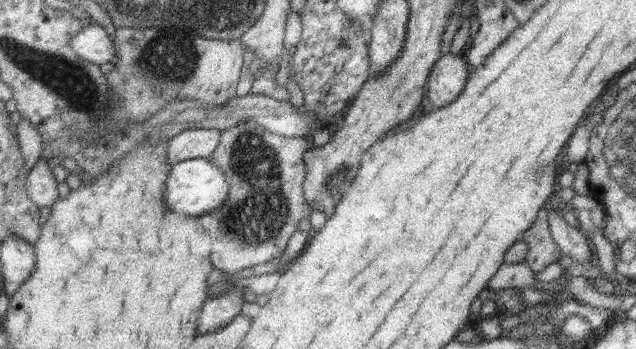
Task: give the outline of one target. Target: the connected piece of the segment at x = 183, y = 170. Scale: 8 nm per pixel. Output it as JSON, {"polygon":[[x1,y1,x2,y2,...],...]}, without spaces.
{"polygon":[[191,158,171,165,165,180,163,199,172,212,184,213,188,216,200,216,208,210,220,206,228,194,229,184,224,173,208,158]]}

